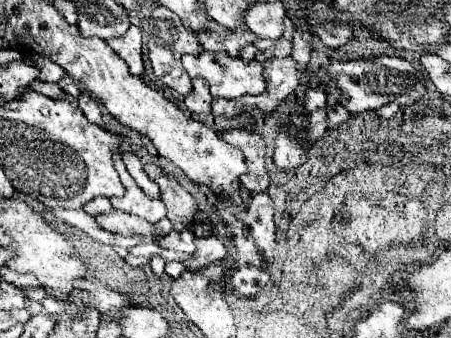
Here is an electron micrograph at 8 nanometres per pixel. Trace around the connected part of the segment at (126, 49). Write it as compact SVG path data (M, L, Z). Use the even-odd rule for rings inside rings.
M129 27L123 37L109 39L111 49L129 65L129 71L133 75L143 73L143 61L141 61L141 29Z

